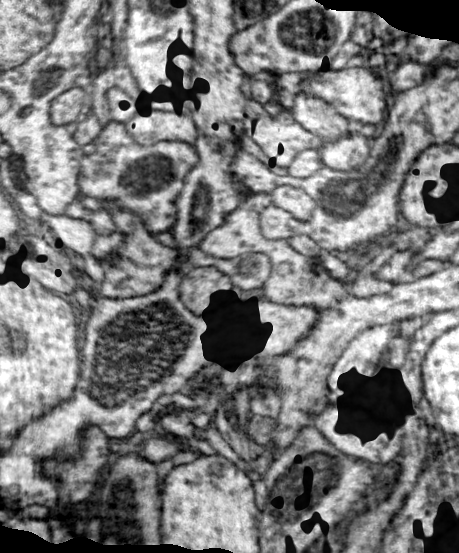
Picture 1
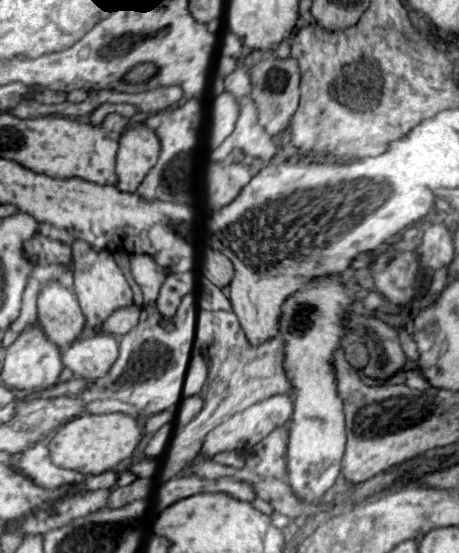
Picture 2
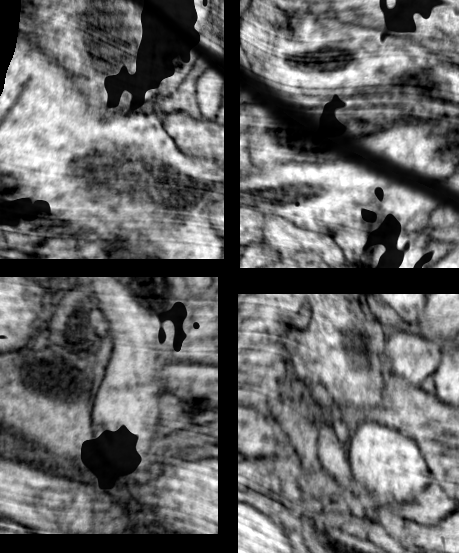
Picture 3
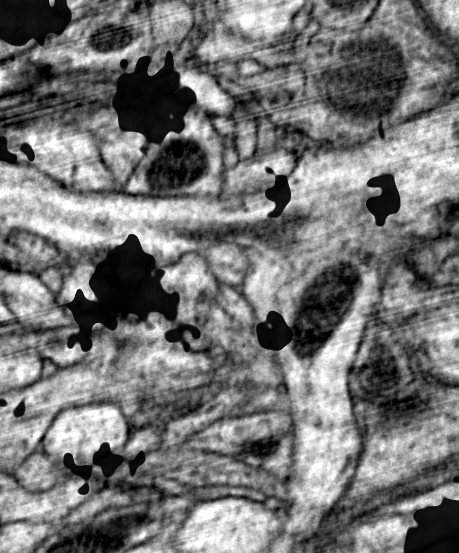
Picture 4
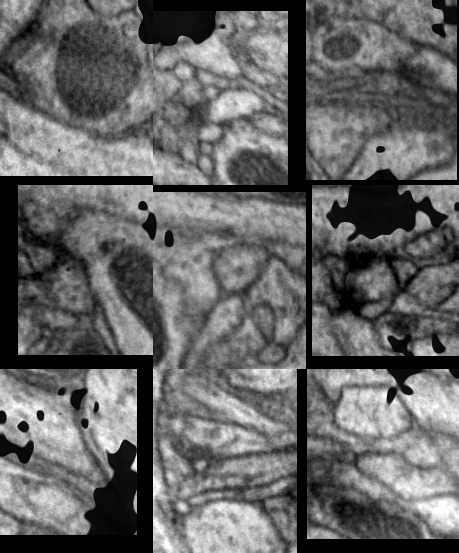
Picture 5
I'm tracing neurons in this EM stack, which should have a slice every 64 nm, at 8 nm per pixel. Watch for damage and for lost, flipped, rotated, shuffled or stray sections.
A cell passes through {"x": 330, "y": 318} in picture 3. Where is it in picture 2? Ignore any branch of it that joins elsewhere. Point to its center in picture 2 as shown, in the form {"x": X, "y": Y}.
{"x": 154, "y": 370}

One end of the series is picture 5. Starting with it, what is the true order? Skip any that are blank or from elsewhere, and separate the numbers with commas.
5, 4, 3, 2, 1

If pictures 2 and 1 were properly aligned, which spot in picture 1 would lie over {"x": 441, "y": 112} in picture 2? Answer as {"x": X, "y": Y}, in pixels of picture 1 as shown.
{"x": 3, "y": 431}

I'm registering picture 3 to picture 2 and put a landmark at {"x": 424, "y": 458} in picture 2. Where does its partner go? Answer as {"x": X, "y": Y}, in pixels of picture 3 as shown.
{"x": 10, "y": 431}

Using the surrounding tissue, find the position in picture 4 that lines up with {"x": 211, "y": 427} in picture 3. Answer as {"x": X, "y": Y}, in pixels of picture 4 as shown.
{"x": 247, "y": 469}

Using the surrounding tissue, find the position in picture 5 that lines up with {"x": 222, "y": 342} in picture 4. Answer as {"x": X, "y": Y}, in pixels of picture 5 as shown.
{"x": 245, "y": 354}

